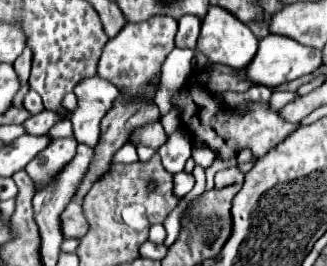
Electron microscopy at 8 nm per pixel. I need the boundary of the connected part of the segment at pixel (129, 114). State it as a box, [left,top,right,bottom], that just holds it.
[74,95,160,199]

